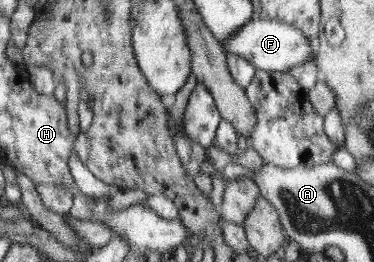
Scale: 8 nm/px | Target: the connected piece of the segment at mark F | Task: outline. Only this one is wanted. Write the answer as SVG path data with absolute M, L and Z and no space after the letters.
M253 19L245 23L237 33L223 42L222 48L226 53L241 55L255 67L256 70L289 71L293 66L309 64L314 55L315 40L303 35L298 28L269 19Z

